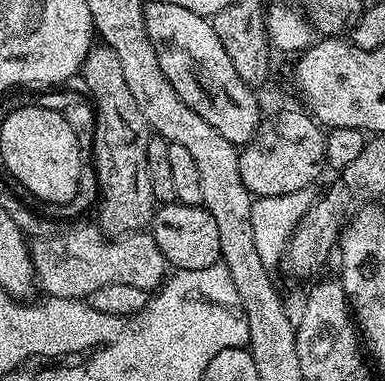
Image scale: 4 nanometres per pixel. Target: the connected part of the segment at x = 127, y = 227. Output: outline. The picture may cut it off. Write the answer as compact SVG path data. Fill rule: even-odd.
M95 44L84 59L80 76L88 83L89 96L94 106L94 165L98 168L98 189L102 192L102 210L96 218L97 224L107 234L125 235L145 230L153 222L156 202L152 195L152 178L148 175L148 139L152 130L148 119L144 119L144 111L136 104L128 82L124 79L124 70L120 67L120 59L116 59L116 51L107 45Z

